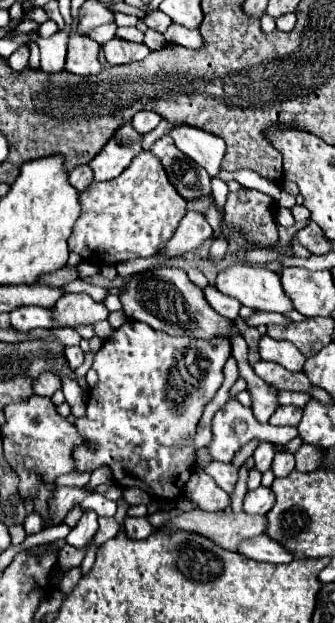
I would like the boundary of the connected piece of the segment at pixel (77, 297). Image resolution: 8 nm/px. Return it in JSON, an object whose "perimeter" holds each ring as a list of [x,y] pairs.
{"perimeter":[[[64,294],[56,306],[56,328],[58,326],[92,325],[106,320],[110,312],[104,304],[94,302],[88,294]]]}

